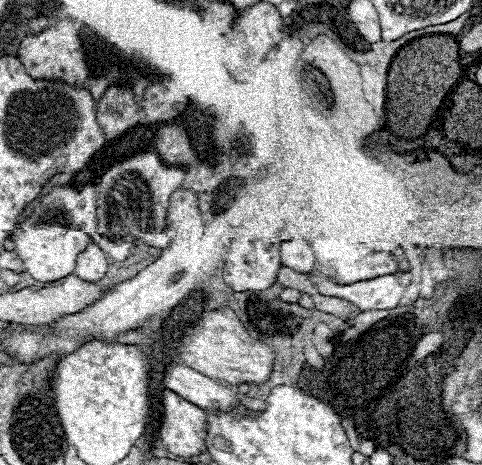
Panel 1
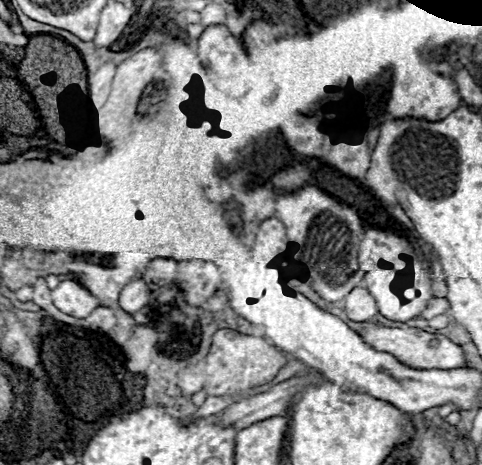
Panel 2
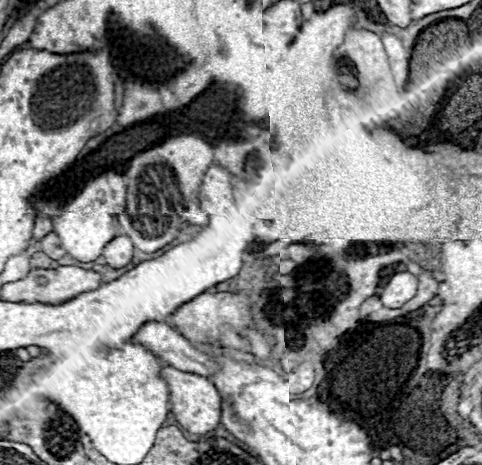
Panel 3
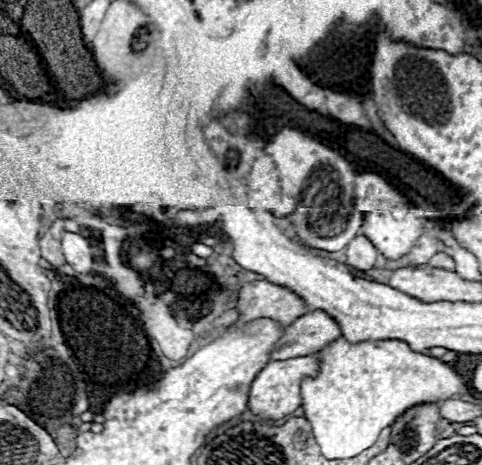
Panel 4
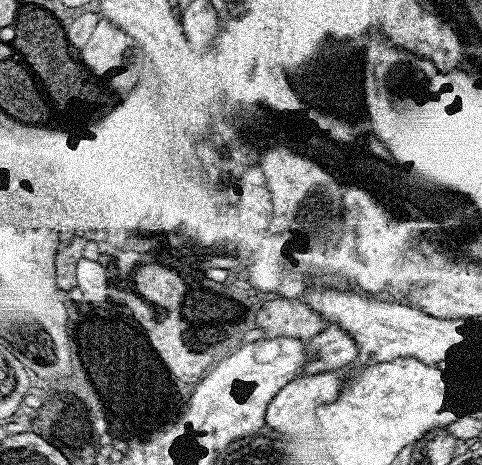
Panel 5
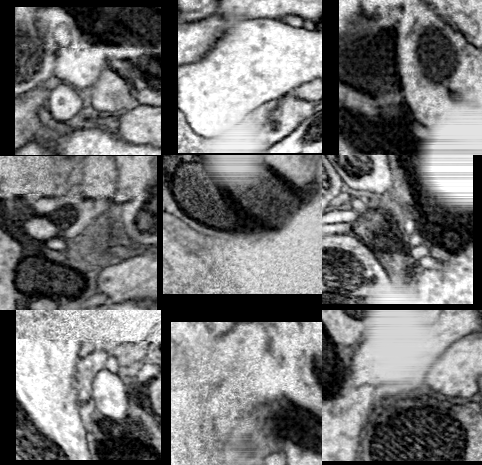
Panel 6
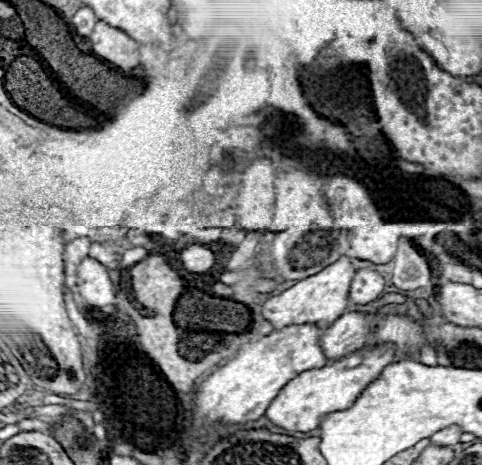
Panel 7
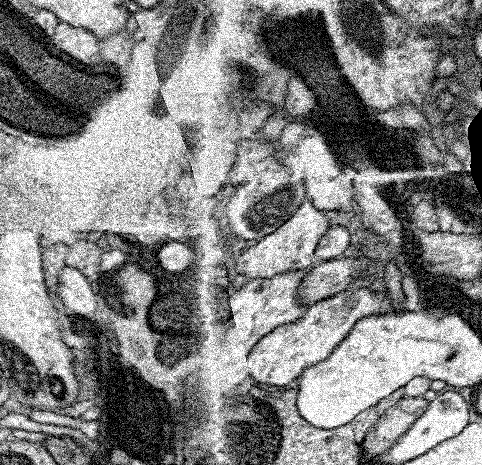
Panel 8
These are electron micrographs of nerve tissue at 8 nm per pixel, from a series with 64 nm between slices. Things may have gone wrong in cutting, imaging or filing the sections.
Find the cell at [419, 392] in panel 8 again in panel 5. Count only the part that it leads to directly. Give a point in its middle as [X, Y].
[470, 428]

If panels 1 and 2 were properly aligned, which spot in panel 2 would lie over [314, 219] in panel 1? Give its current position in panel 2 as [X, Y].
[143, 233]

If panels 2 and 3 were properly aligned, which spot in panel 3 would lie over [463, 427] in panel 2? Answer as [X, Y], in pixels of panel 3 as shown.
[7, 362]

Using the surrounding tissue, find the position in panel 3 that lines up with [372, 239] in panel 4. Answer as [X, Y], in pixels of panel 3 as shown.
[110, 241]

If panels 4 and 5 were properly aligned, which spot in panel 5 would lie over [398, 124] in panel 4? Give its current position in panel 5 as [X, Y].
[391, 137]

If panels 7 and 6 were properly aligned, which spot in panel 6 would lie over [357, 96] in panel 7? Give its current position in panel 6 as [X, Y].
[382, 66]

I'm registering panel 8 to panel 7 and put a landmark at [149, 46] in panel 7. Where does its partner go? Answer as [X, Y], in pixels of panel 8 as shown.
[115, 48]

